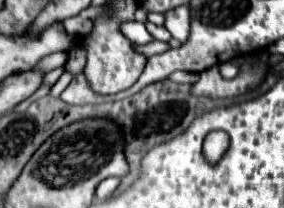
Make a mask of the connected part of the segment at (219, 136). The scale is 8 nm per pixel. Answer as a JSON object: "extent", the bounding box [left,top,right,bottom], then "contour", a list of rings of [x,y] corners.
{"extent":[204,130,230,166],"contour":[[[216,130],[216,132],[210,132],[204,140],[204,158],[208,164],[216,166],[220,162],[220,158],[226,154],[230,146],[230,138],[226,132],[222,130]]]}

